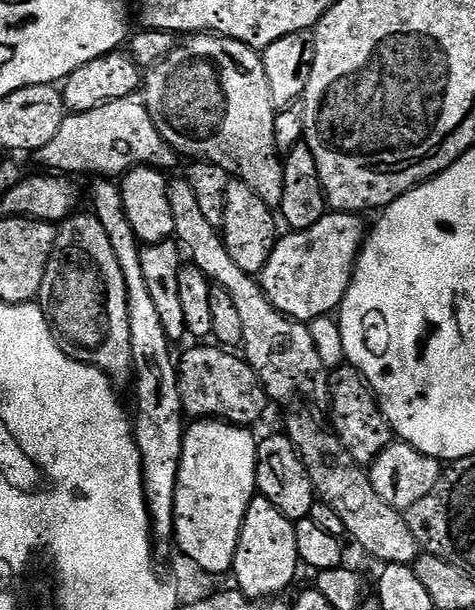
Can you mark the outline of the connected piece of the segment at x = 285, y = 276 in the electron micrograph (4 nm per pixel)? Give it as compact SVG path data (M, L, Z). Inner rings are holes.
M327 212L319 220L319 224L306 230L286 233L286 238L285 235L278 237L267 264L261 270L259 281L267 300L271 300L271 304L275 304L275 308L279 312L283 312L297 322L310 324L319 317L332 315L340 307L353 279L353 269L357 266L357 255L360 254L367 237L367 226L364 226L359 219L357 214Z

